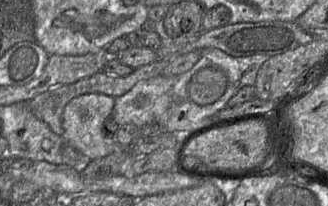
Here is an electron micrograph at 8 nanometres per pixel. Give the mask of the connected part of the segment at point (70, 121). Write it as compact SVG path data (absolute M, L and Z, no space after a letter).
M102 93L83 94L73 98L63 110L62 128L64 132L62 137L90 160L112 154L120 146L104 136L104 124L112 114L114 103L114 97Z

